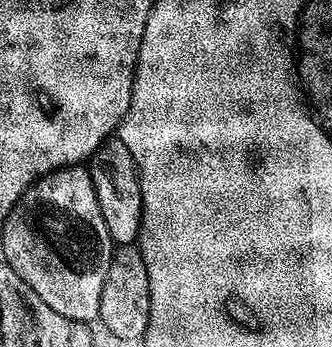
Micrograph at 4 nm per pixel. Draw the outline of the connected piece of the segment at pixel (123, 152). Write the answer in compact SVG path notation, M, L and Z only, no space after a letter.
M118 137L105 139L92 158L87 160L86 166L94 181L94 193L98 197L98 209L102 209L102 221L106 221L113 244L135 244L139 240L142 225L142 189L130 149L126 149Z

